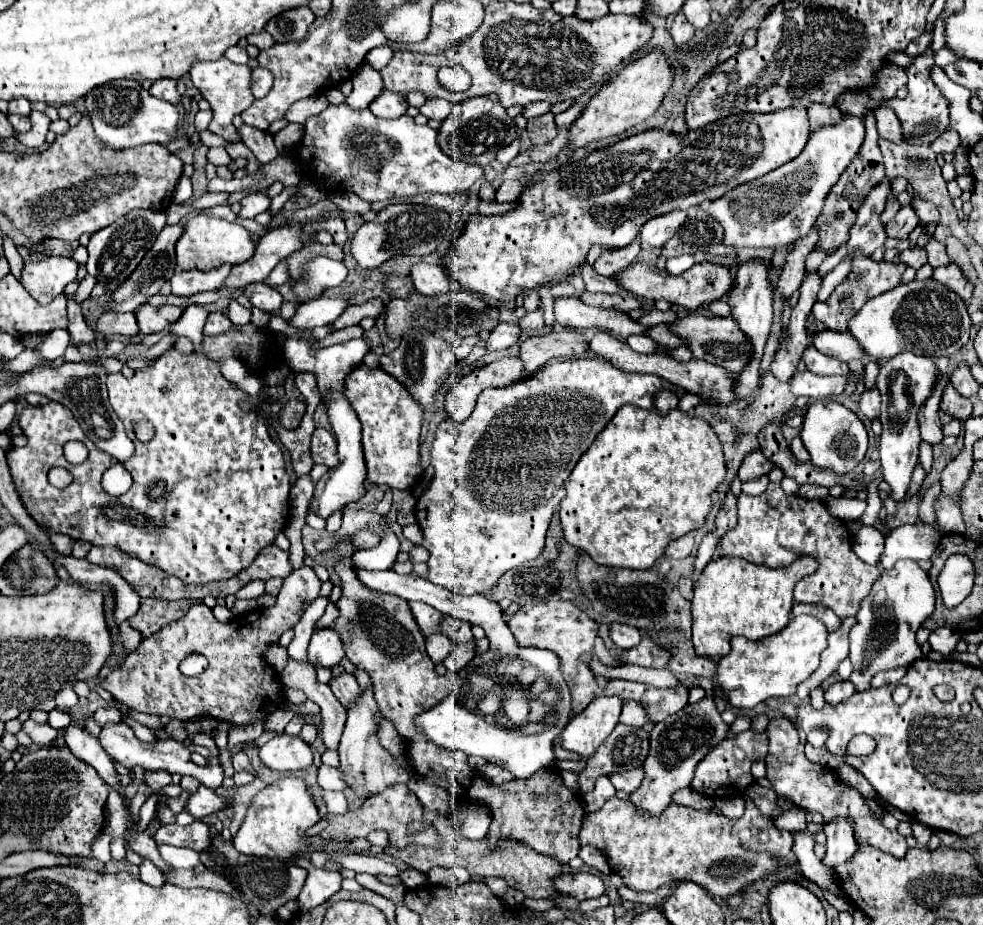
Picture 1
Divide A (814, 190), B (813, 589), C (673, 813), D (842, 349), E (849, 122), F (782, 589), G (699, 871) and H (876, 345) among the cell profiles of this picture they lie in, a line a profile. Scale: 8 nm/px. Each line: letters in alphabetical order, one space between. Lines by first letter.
A E
B
C G
D
F
H

